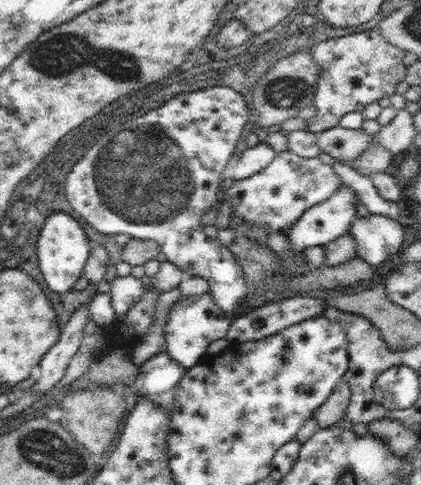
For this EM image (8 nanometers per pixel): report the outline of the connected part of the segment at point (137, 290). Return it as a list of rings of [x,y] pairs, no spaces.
[[[131,274],[126,277],[116,276],[111,282],[110,297],[117,316],[123,316],[144,295],[145,287],[140,278]]]

